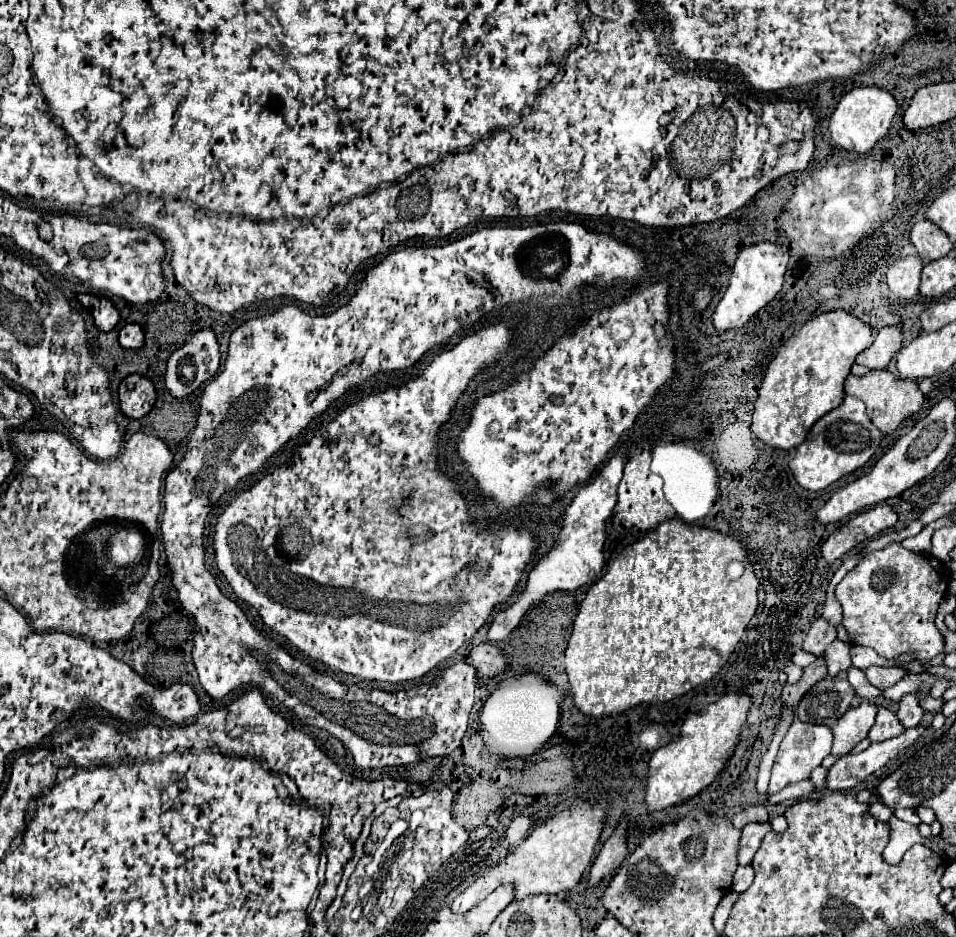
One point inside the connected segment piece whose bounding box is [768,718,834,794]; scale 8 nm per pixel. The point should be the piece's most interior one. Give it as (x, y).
(806, 745)

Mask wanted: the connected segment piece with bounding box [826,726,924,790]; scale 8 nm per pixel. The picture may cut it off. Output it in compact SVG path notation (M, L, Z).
M922 726L908 728L904 734L880 742L870 744L860 754L846 754L836 760L836 764L828 770L826 776L826 788L828 790L850 790L856 786L856 782L866 780L870 774L874 774L878 768L882 768L888 760L892 760L898 752L914 744L914 740L924 732Z

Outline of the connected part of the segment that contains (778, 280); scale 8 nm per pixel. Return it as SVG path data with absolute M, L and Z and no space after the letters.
M758 242L754 246L740 250L738 260L730 274L728 290L724 292L722 300L718 302L718 306L712 314L714 328L718 332L742 328L760 308L764 308L780 292L780 288L784 284L784 272L788 266L788 258L790 258L788 250L784 246L776 246L772 242Z

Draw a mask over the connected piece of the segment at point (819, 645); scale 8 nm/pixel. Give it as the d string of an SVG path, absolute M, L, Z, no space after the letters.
M818 618L818 620L812 624L812 628L810 628L810 632L806 634L806 638L804 638L804 650L806 650L806 652L812 652L814 656L822 656L824 650L826 650L834 640L836 640L836 628L834 628L828 620Z

